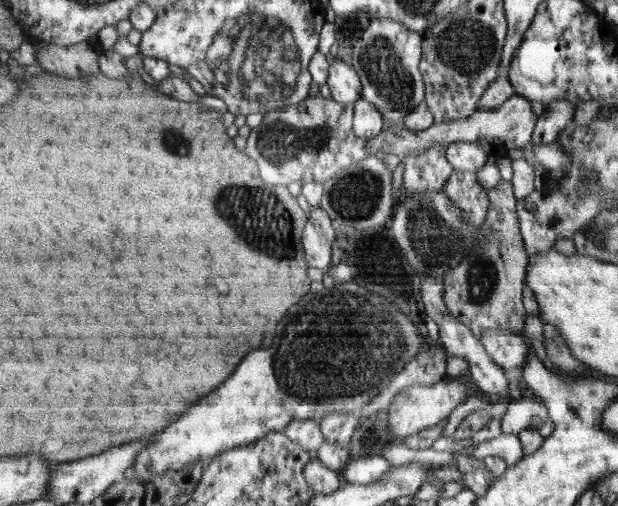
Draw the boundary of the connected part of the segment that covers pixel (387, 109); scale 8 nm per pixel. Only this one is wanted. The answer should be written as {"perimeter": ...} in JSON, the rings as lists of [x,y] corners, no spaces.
{"perimeter":[[[376,17],[354,48],[354,68],[362,76],[363,99],[375,104],[389,122],[404,122],[425,100],[425,78],[420,68],[424,40],[403,22]]]}

